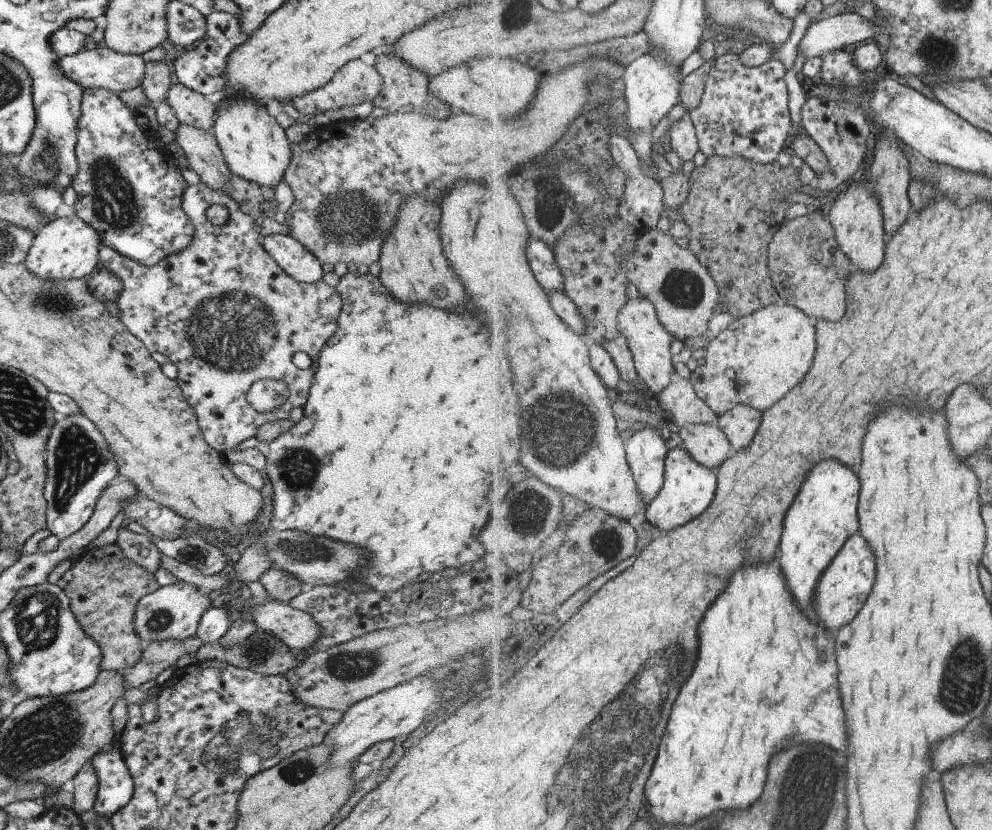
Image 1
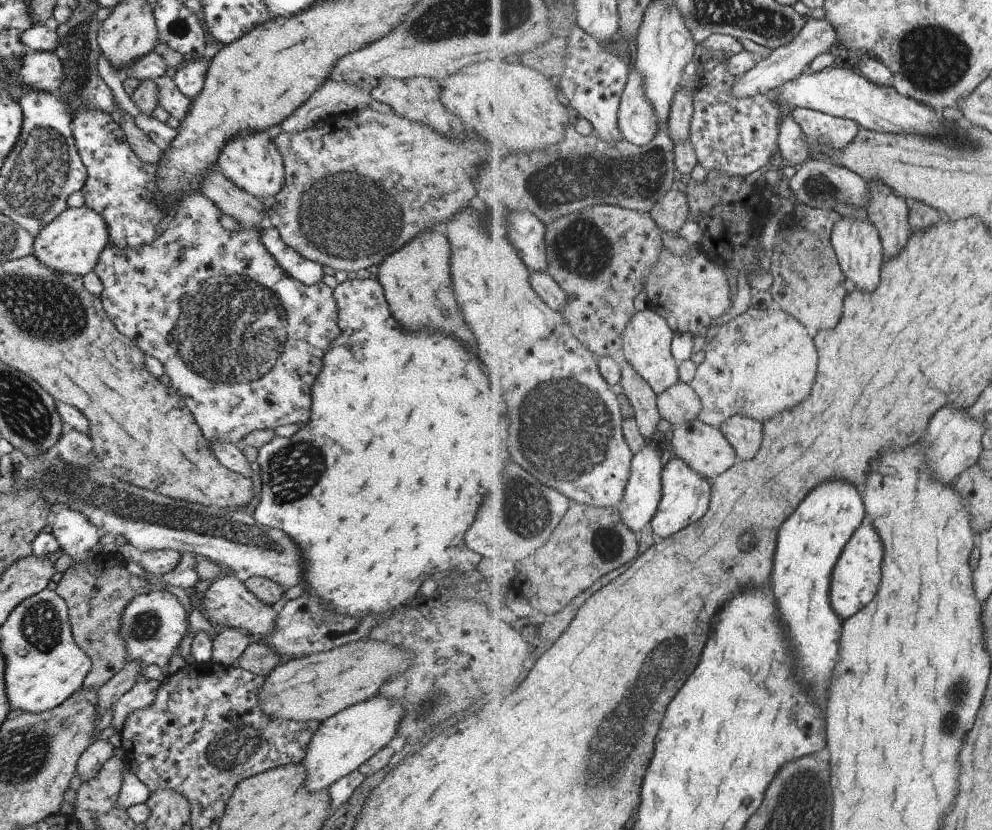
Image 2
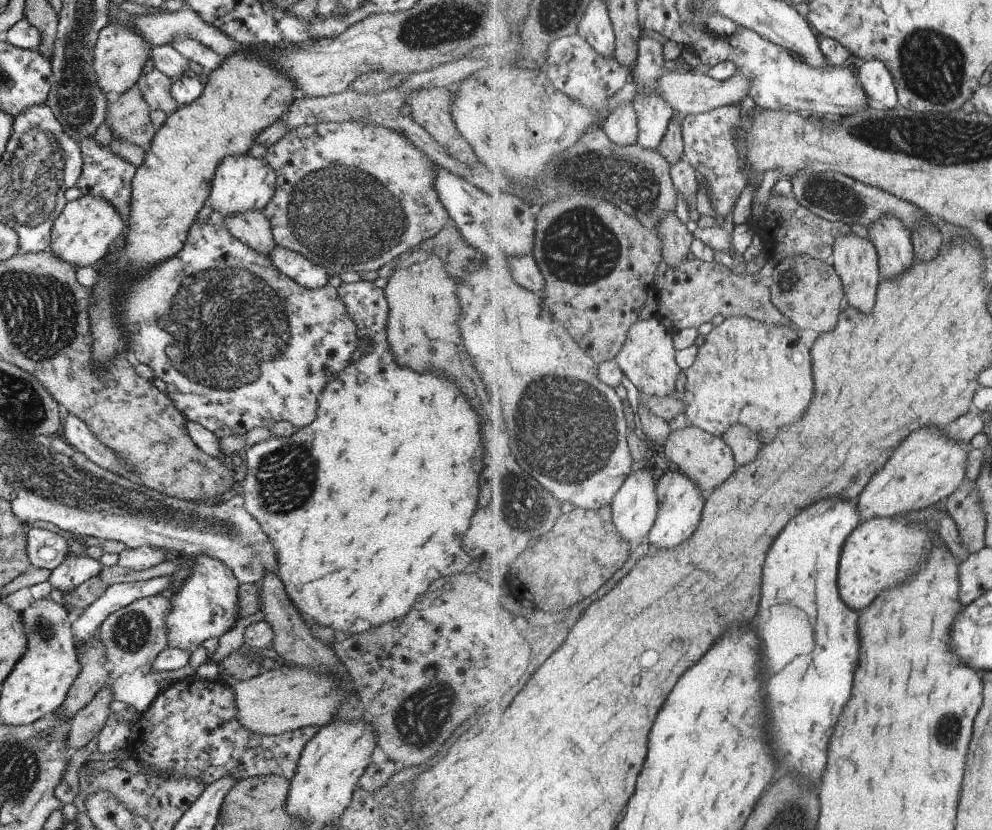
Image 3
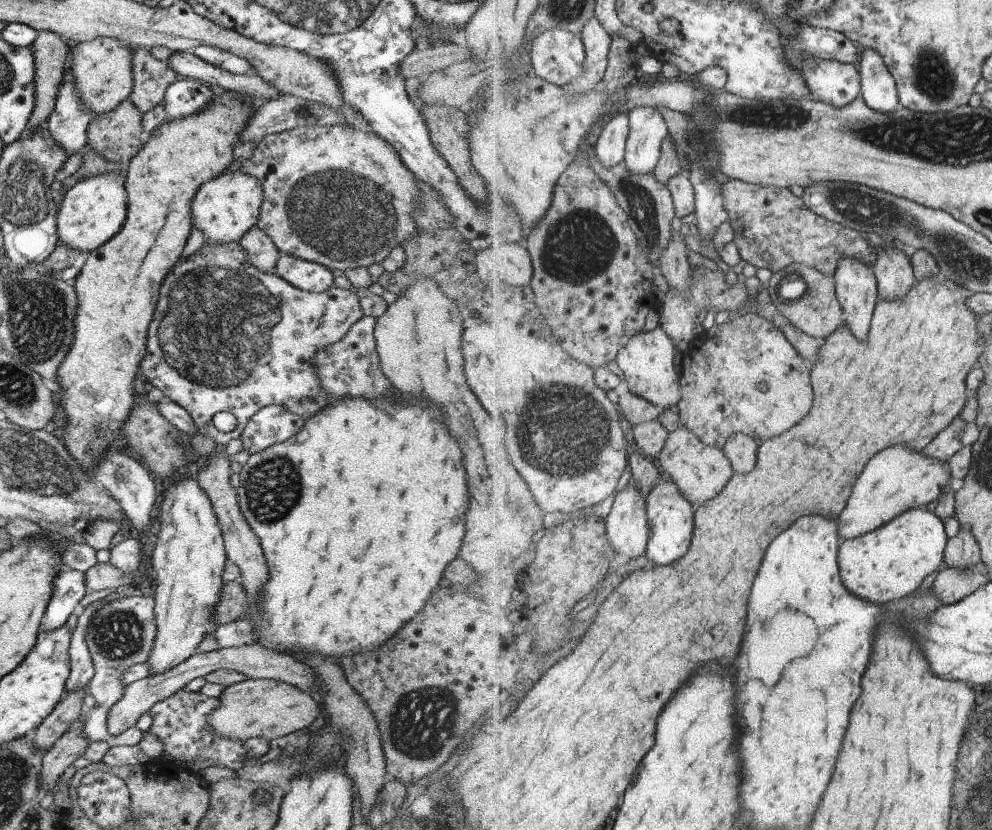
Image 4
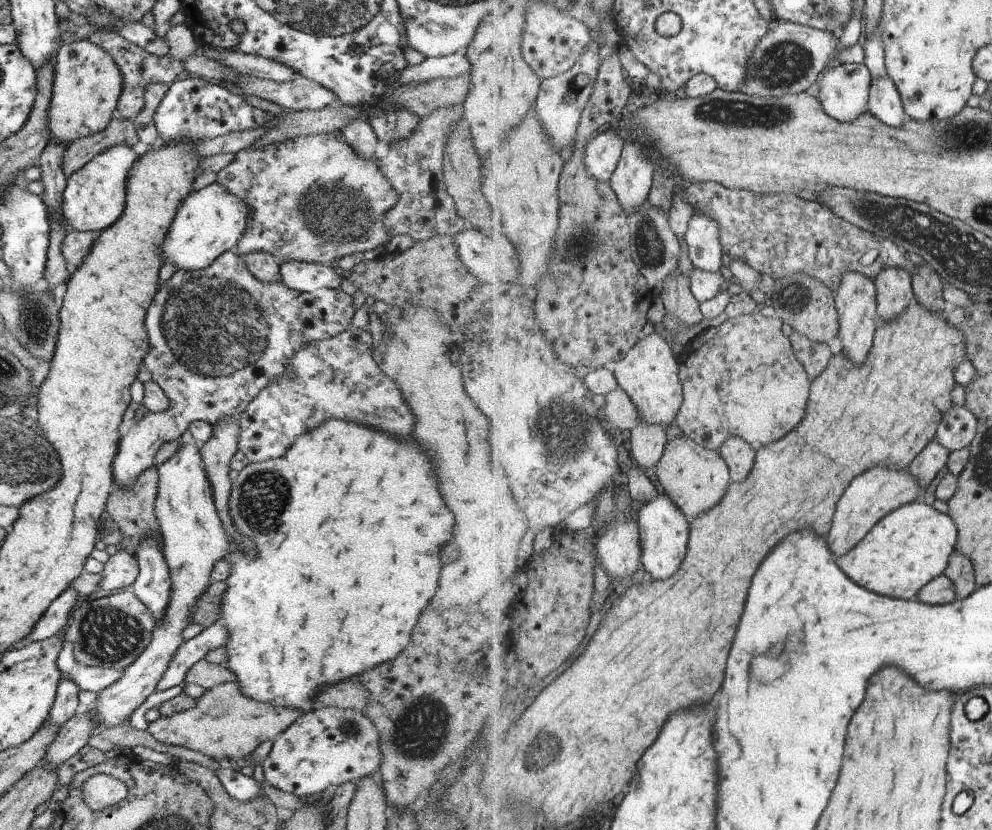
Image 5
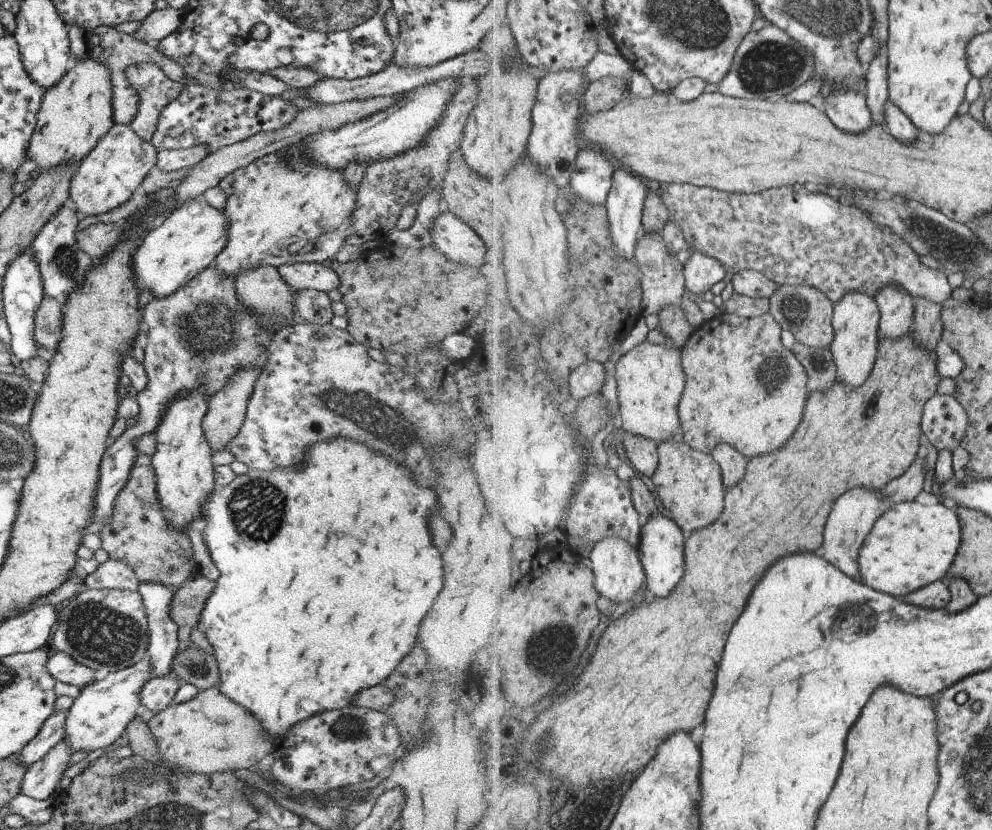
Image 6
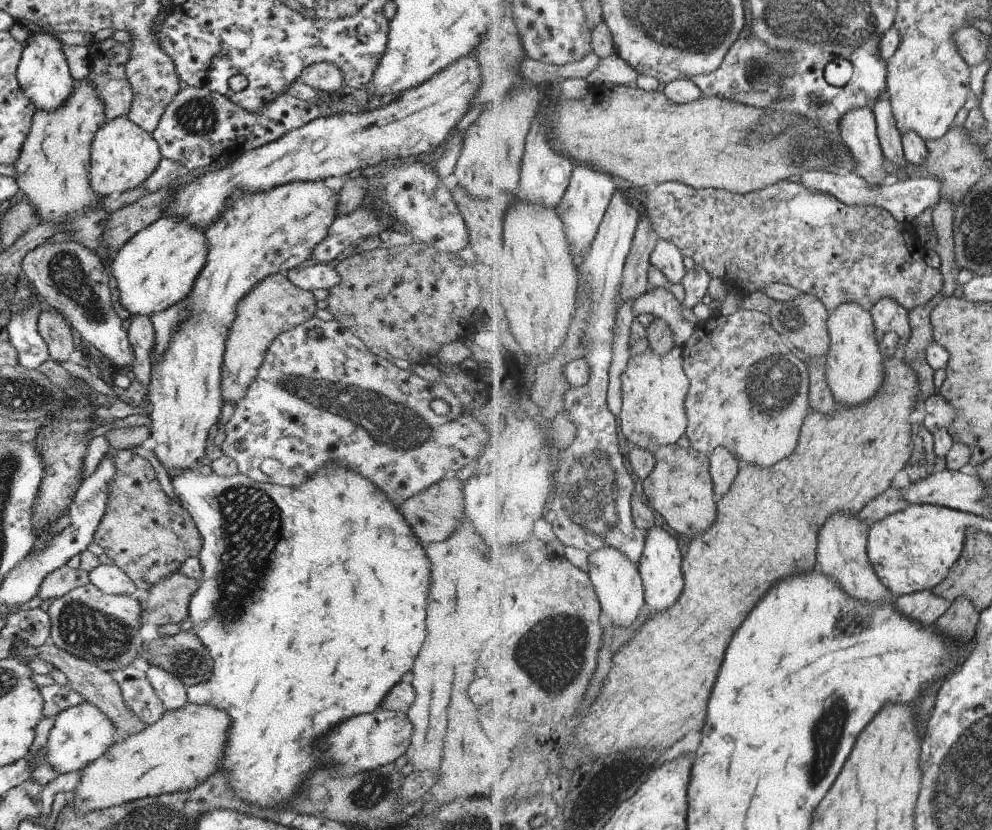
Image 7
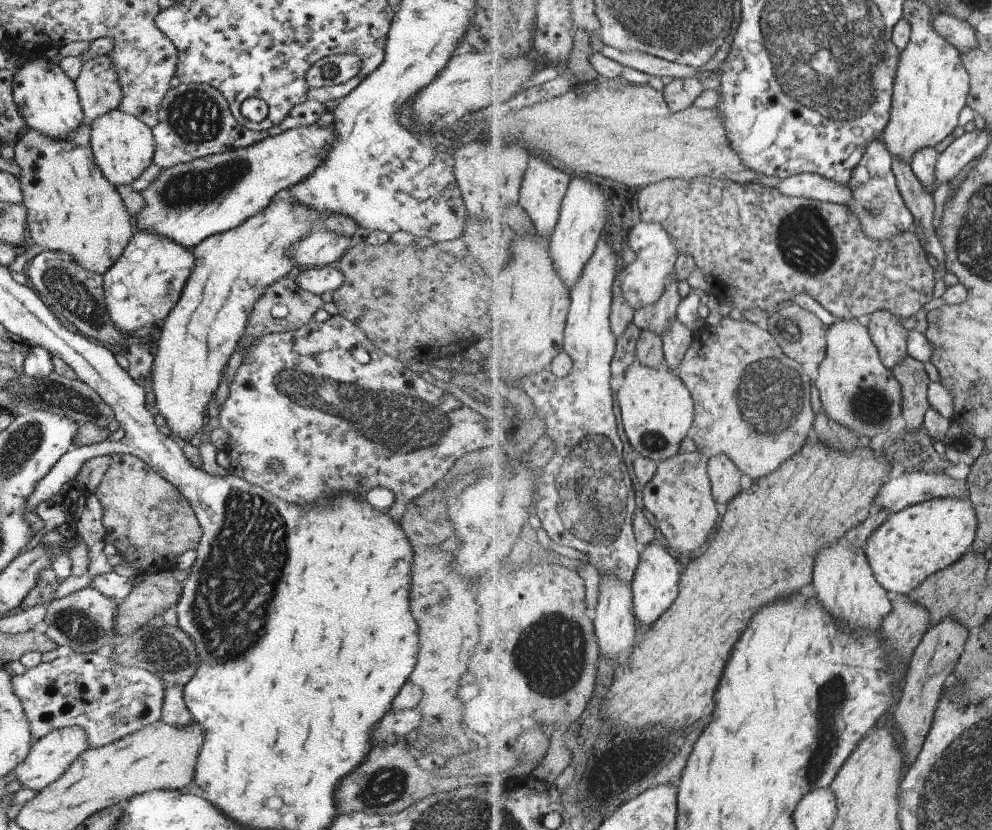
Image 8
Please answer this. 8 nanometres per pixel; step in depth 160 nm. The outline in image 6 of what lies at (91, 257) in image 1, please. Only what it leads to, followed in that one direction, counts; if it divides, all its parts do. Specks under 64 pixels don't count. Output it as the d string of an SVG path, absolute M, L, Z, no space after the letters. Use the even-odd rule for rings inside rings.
M113 124L74 169L67 192L69 200L75 204L75 212L83 218L85 216L95 216L101 214L101 212L113 210L119 204L123 204L125 200L129 200L131 193L139 190L140 182L147 176L147 172L153 166L156 154L154 146L150 142L141 140L129 127Z

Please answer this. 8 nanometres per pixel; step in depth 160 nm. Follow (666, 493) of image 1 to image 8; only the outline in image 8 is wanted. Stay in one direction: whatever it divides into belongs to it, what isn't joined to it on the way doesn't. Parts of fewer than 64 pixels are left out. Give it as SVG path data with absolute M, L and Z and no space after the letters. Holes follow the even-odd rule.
M655 540L655 542L645 546L638 569L634 574L634 580L631 583L636 617L640 624L653 625L671 608L671 604L674 604L679 596L679 570L677 570L675 558L669 556L667 548L659 545L658 541Z

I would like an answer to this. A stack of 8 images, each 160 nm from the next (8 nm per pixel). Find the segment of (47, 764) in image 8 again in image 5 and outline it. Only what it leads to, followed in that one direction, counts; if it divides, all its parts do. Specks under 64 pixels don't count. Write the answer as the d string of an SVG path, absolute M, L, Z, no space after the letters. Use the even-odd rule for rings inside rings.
M181 441L179 450L163 464L156 466L158 483L154 517L162 541L160 550L168 568L170 597L143 652L124 668L119 680L104 688L88 706L87 711L94 712L96 728L107 729L126 724L131 712L156 690L156 684L183 642L181 630L193 623L190 622L190 615L198 598L211 583L212 567L219 559L225 558L230 550L226 532L213 504L211 487L203 472L198 450L196 444Z

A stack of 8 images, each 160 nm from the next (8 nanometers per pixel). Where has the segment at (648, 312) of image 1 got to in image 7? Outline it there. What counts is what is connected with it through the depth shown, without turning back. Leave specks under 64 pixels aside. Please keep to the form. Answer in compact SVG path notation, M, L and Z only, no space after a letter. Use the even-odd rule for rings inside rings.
M676 346L669 354L657 354L653 350L629 358L626 369L621 374L622 407L620 430L631 445L639 445L656 453L661 447L677 442L688 431L688 412L686 402L690 390L690 378L686 373L684 347Z

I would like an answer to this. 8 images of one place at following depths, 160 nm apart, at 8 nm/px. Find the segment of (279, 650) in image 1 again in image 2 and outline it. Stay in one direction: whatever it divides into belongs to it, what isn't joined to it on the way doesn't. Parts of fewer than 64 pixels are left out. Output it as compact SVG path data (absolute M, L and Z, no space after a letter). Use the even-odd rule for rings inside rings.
M253 638L252 642L243 650L236 661L235 666L250 671L255 675L267 676L281 664L281 657L265 642L259 638Z

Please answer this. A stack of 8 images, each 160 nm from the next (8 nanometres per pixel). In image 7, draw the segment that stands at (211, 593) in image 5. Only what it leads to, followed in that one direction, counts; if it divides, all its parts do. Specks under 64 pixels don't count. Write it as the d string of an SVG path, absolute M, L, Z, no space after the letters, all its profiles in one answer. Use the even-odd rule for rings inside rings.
M174 572L149 590L146 602L140 602L140 624L179 624L188 618L188 602L200 585L198 580Z

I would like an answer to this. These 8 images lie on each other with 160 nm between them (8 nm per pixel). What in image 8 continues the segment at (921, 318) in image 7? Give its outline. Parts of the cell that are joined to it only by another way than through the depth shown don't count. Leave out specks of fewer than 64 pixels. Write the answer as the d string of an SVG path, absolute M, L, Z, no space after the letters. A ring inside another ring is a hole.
M907 355L893 371L902 385L902 416L906 421L905 428L917 430L924 425L927 411L931 408L928 390L932 382L925 370L925 364L914 356Z

